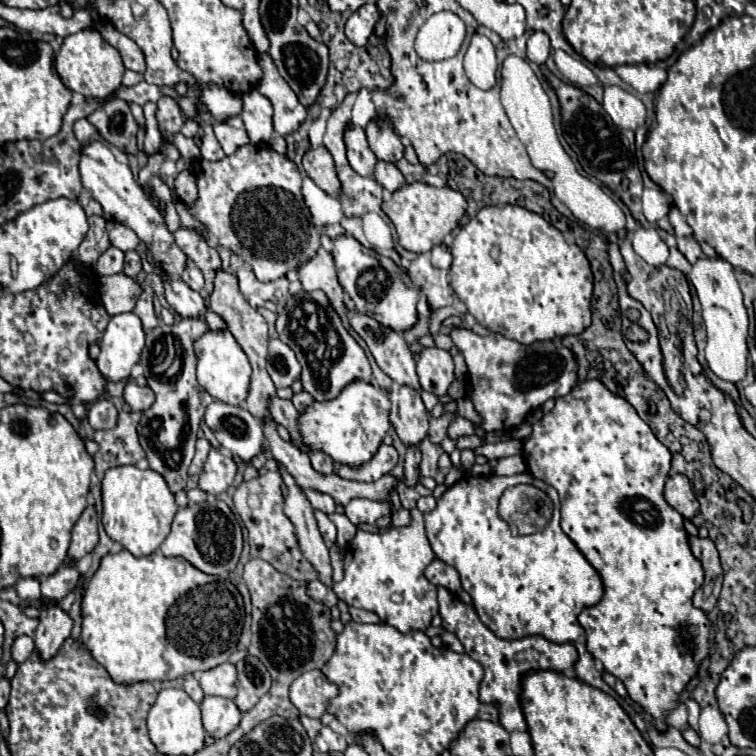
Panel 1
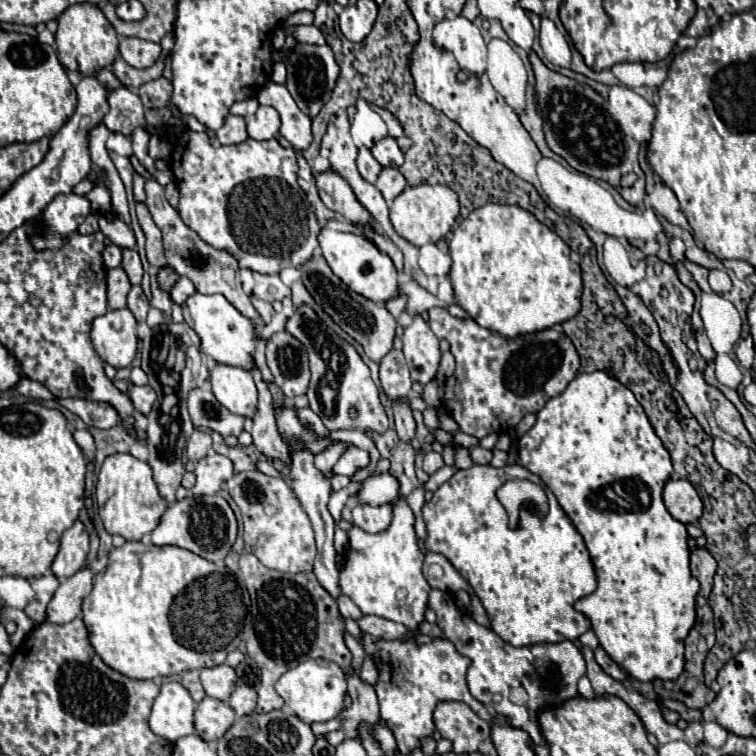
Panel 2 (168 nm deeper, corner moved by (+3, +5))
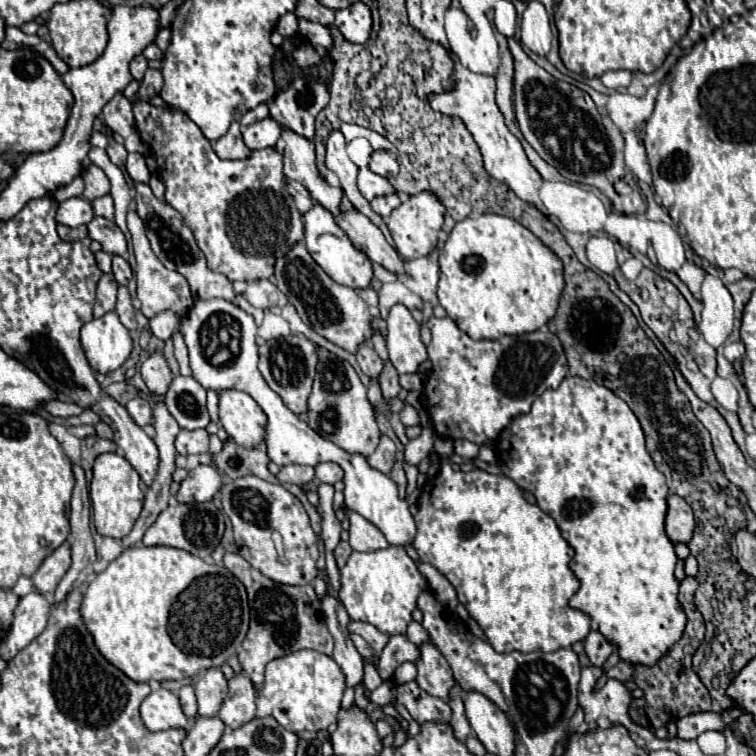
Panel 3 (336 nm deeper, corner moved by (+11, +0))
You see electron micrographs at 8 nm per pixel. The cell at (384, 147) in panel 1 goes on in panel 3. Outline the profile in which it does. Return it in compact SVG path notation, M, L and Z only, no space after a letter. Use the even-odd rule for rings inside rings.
M383 150L371 154L369 168L371 168L375 174L385 176L385 178L389 178L389 180L393 180L393 178L397 176L397 172L399 172L399 164L397 164L397 160L395 160L389 152L383 152Z

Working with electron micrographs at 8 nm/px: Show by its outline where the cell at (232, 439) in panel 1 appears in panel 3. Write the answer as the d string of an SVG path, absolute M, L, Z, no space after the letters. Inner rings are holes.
M175 376L165 394L165 406L181 428L205 428L209 424L205 394L205 388L195 378Z

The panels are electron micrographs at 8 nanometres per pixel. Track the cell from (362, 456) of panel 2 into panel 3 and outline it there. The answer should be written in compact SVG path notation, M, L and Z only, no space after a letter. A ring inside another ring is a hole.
M321 462L315 466L315 478L325 484L335 484L343 480L343 470L335 462Z

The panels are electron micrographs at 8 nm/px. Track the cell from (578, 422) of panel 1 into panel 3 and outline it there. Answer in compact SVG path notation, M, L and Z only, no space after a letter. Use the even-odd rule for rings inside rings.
M567 376L557 390L537 396L529 414L511 418L509 426L501 430L495 450L501 474L537 498L537 506L557 522L563 538L575 550L569 568L581 588L569 606L589 614L597 630L619 648L625 662L653 666L681 638L685 614L677 602L679 584L673 576L677 556L665 534L669 488L645 448L641 424L631 408L595 380Z

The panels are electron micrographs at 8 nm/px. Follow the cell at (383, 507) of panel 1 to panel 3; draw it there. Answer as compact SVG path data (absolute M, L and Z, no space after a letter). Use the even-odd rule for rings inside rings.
M351 512L349 514L351 526L349 526L349 544L357 552L373 552L389 546L385 536L379 532L377 526L373 526L369 520L365 520L361 514Z

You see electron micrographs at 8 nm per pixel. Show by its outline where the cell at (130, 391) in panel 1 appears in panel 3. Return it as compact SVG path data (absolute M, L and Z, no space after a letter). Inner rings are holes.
M133 398L127 402L127 410L131 414L131 418L139 424L139 426L147 426L151 424L151 404L143 398Z

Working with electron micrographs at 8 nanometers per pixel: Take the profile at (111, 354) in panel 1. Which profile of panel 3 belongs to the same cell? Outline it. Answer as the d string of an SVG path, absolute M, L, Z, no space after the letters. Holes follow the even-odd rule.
M115 312L83 324L81 346L89 366L99 374L117 370L129 358L133 348L129 330Z

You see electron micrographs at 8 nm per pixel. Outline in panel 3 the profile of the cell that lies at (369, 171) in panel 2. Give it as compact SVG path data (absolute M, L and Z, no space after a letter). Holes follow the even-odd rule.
M369 168L359 170L359 190L367 200L373 200L377 196L389 196L395 194L395 188L389 184L387 178L381 178L379 174L373 174Z

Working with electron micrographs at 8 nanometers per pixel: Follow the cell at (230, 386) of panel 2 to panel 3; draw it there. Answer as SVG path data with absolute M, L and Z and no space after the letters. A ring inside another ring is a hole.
M245 392L219 394L219 420L229 438L243 448L255 448L265 440L265 412Z

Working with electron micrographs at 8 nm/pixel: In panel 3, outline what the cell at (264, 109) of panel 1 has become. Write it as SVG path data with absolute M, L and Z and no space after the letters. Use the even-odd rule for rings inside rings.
M271 118L259 120L259 122L243 128L243 140L249 150L261 150L261 148L275 146L279 136L281 136L281 126L277 122L273 122Z

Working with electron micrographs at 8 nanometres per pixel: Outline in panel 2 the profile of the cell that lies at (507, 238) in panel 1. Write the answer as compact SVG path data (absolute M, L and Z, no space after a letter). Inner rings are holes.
M489 203L475 209L455 231L449 241L449 255L453 259L449 279L455 291L455 301L481 327L503 337L517 337L549 329L567 319L573 319L581 309L583 281L581 267L571 257L571 249L547 225L537 221L533 213L519 205Z

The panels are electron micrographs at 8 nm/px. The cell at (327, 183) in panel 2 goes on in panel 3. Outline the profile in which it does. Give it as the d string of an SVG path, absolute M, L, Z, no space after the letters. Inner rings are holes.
M343 204L337 224L341 226L341 230L345 230L353 246L357 246L363 254L367 254L371 262L381 264L385 270L397 276L405 276L403 260L399 258L397 250L387 244L381 230L367 216L357 212L351 204Z

